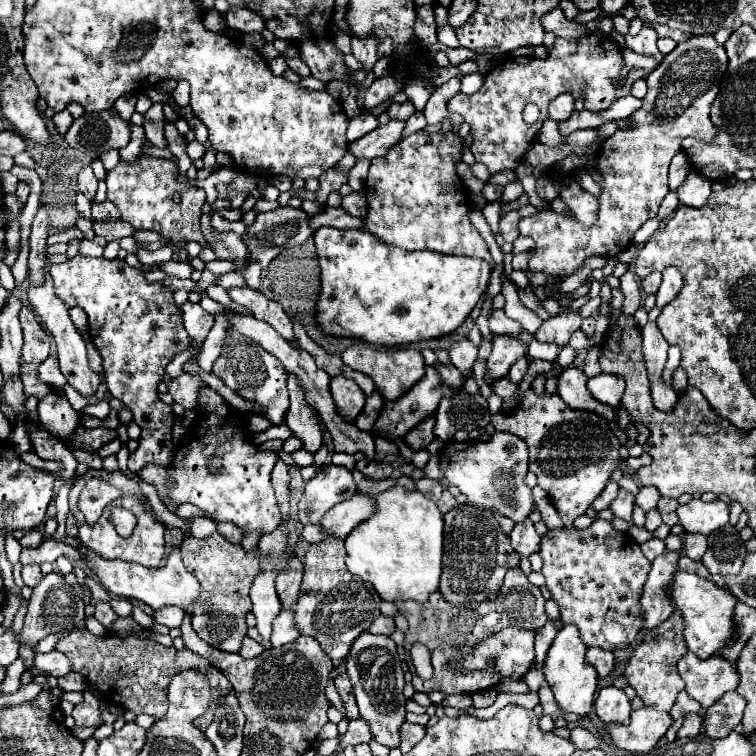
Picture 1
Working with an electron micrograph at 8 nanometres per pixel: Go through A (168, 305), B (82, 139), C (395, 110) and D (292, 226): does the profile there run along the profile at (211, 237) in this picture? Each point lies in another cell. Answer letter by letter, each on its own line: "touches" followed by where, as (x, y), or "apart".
A: apart
B: apart
C: apart
D: touches (245, 247)

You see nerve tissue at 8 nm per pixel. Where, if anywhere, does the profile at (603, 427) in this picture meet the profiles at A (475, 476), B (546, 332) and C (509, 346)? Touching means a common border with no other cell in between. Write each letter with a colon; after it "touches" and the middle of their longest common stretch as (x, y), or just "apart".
A: touches (523, 441)
B: apart
C: apart

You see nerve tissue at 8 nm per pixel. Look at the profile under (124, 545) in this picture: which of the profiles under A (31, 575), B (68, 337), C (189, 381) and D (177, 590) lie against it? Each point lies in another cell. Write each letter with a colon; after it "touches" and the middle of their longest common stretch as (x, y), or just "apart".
A: apart
B: apart
C: apart
D: touches (116, 558)

